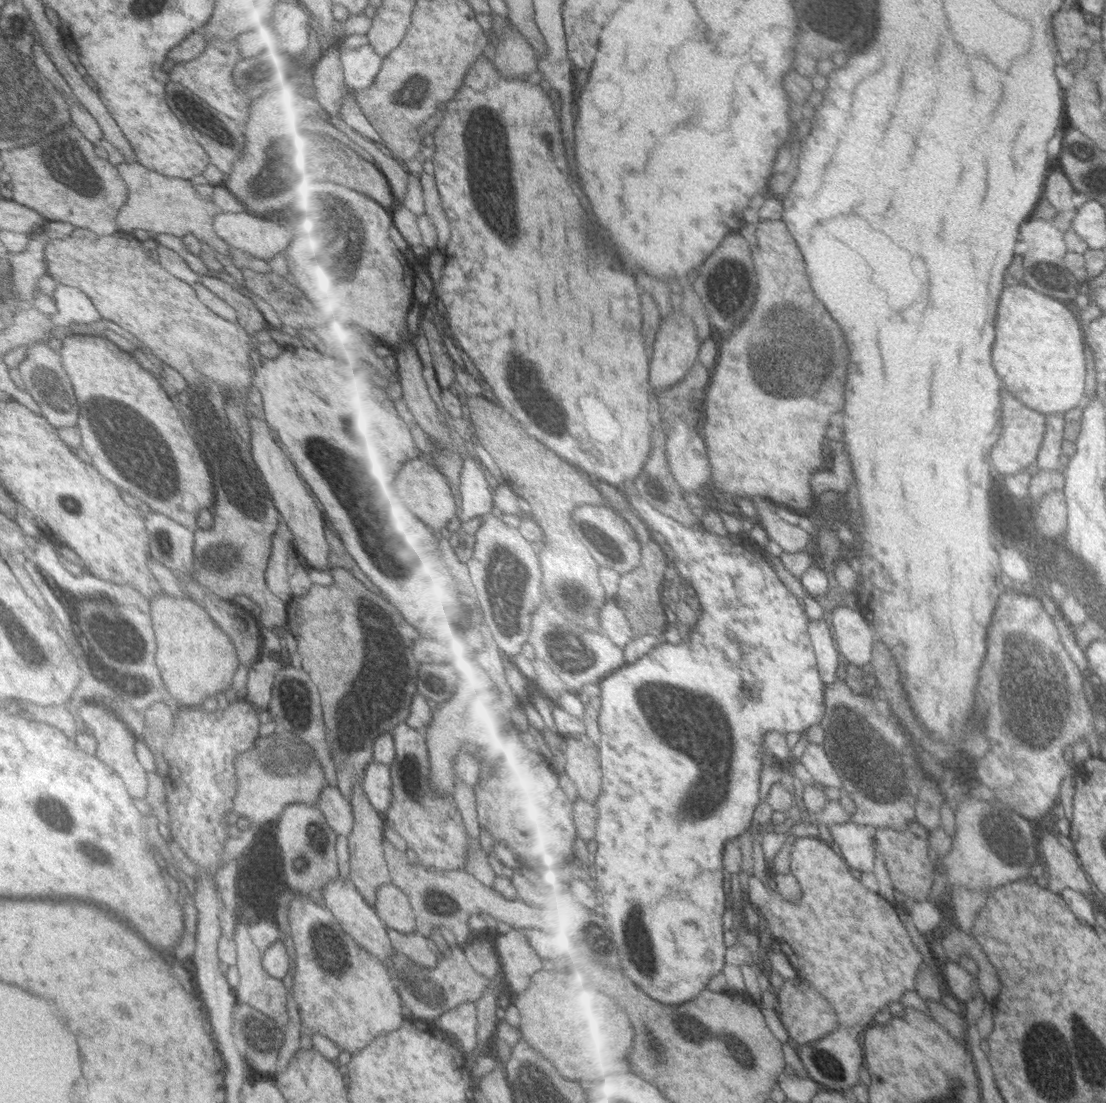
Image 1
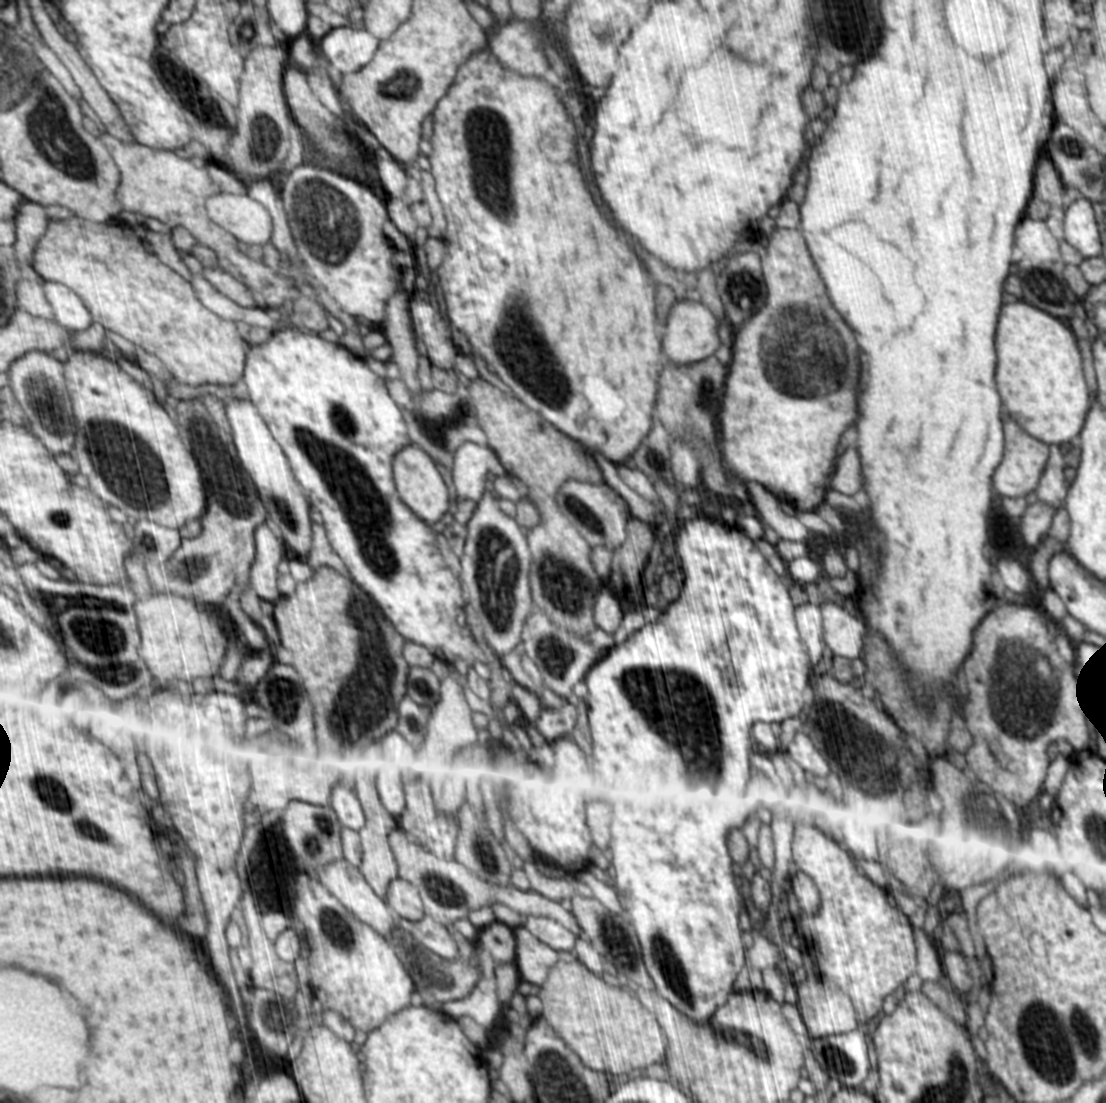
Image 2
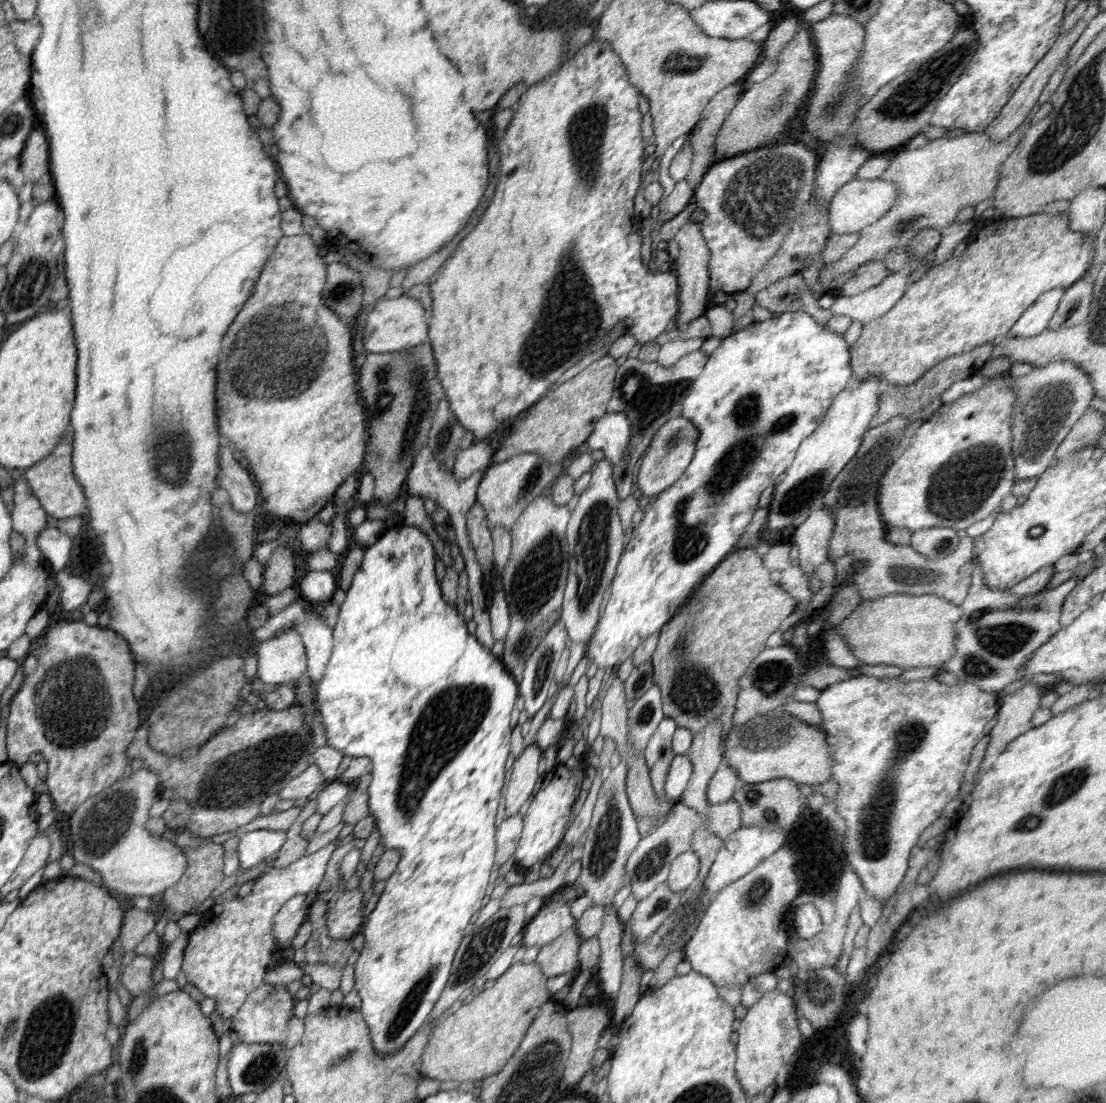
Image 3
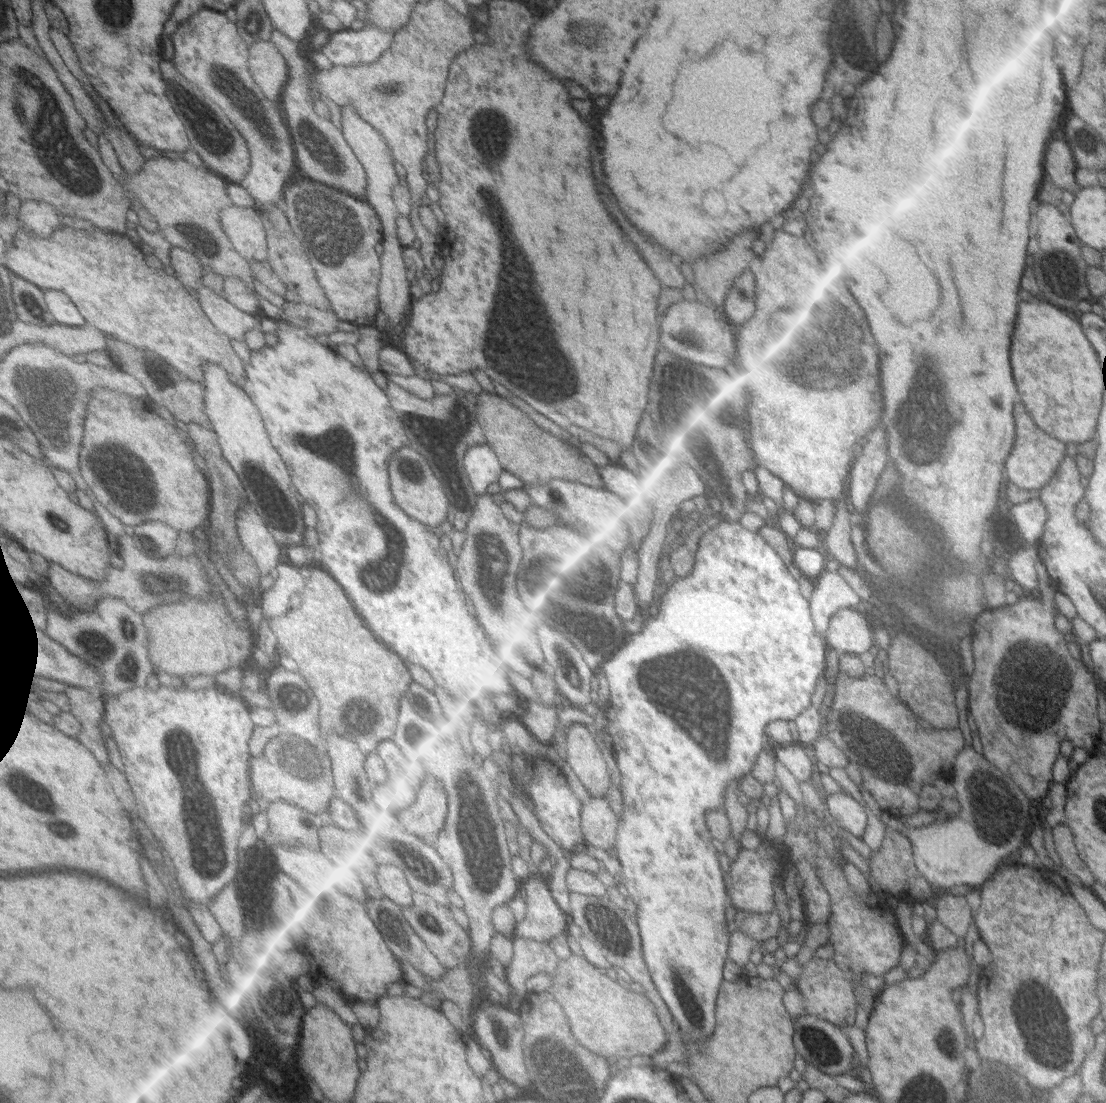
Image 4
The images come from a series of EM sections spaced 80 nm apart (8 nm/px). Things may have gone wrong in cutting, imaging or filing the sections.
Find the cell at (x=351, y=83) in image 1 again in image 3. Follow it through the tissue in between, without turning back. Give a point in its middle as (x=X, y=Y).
(x=731, y=20)

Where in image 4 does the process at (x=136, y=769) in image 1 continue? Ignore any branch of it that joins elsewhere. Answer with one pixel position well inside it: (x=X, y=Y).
(x=89, y=707)

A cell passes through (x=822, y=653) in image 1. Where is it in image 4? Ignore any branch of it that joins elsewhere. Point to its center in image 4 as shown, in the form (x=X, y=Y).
(x=830, y=592)

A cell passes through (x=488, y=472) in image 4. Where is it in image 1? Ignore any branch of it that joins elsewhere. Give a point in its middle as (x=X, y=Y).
(x=478, y=499)

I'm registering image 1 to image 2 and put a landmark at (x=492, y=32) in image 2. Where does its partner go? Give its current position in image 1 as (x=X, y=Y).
(x=489, y=28)

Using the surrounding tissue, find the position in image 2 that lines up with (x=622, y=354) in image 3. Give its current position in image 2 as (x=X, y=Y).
(x=467, y=381)

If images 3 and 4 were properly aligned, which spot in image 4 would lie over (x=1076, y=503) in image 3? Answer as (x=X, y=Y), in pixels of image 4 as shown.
(x=17, y=493)

